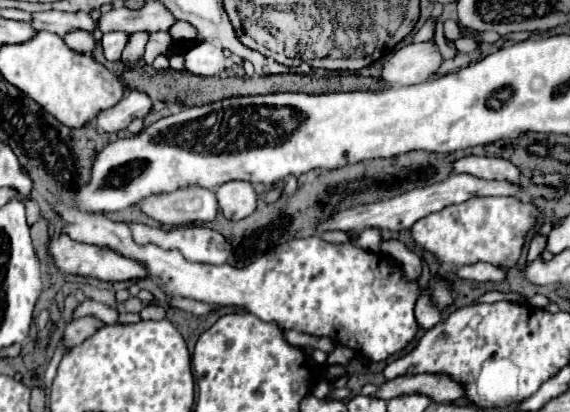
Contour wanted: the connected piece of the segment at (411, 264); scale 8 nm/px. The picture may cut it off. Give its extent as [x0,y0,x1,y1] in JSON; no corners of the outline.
[381,240,423,282]

